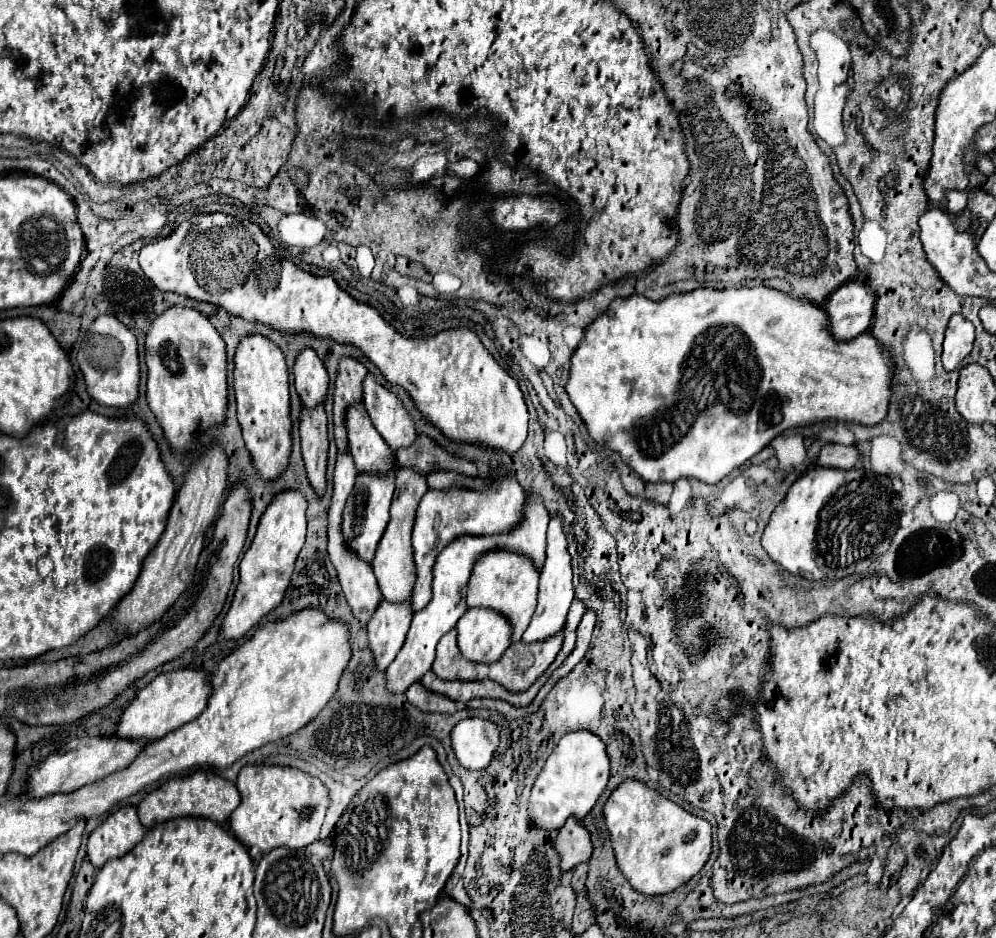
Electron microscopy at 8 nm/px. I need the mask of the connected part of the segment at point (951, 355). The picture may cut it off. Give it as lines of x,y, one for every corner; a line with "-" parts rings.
952,315
942,345
942,365
946,371
954,371
964,361
964,357
972,351
972,341
974,325
962,319
962,315

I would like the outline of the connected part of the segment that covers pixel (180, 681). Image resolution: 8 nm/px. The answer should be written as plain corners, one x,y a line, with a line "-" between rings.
174,669
170,673
162,673
150,685
140,689
136,699
124,709
116,735
122,739
144,739
144,741
162,739
168,733
196,719
208,705
210,697
212,697
212,685
204,671

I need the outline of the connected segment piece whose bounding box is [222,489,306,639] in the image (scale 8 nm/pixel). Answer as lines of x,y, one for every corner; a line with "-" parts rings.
286,489
278,493
266,507
256,537
240,561
240,581
230,605
228,615
222,623
222,639
240,639
246,631
256,625
264,615
276,609
290,585
294,561
304,545
306,535
306,499
300,491

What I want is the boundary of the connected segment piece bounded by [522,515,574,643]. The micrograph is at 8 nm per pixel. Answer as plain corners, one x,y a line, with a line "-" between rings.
550,515
548,523
548,539
546,539
546,561
544,567
540,569
540,591
538,591
538,607
534,611
534,617
528,625
528,629
522,635
524,643
534,643
548,639
556,635
568,615
568,607
574,599
574,587
572,587
572,567
570,567
570,553
568,553
568,541
562,529
562,519
558,515

